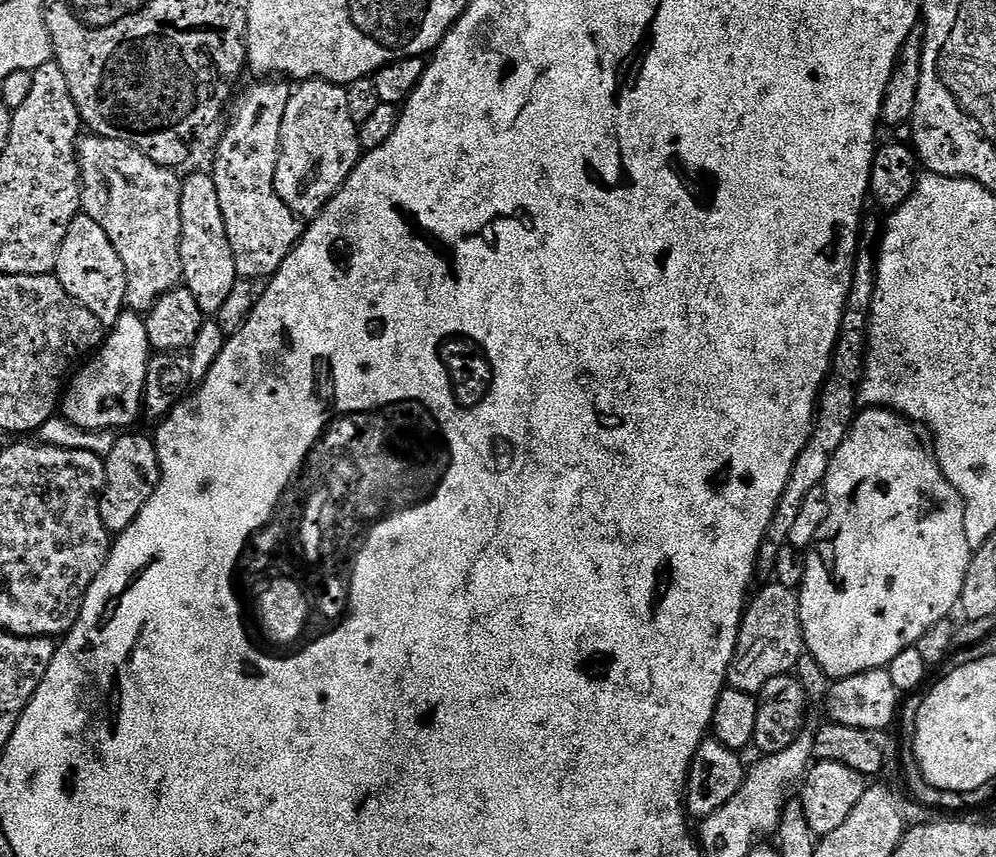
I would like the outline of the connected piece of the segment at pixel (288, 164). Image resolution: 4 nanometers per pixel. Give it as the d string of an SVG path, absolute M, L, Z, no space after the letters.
M323 80L301 83L293 91L290 102L286 106L286 114L282 118L280 157L276 163L276 177L274 178L278 198L282 198L285 206L297 218L305 218L304 216L315 218L335 196L336 191L347 182L349 174L356 169L361 155L358 125L352 116L352 111L348 109L348 88Z

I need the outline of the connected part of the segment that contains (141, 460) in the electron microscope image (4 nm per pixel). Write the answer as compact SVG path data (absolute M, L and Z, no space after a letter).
M132 434L121 435L124 437L113 443L112 447L108 449L104 460L104 491L100 493L100 518L104 523L104 527L112 534L126 531L136 521L142 506L146 506L150 494L154 494L156 484L160 481L160 463L158 462L155 443L149 437L147 440L144 436L128 435Z

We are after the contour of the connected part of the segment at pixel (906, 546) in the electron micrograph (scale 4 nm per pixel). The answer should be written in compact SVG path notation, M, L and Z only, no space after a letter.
M911 423L904 428L851 428L849 427L842 446L832 455L830 470L822 485L822 493L828 499L824 523L820 525L810 551L803 557L804 580L798 587L800 629L804 632L806 652L817 660L818 666L833 681L848 679L865 672L887 669L888 663L902 650L913 647L938 621L949 615L948 611L960 603L960 591L968 573L974 550L966 542L964 529L964 500L942 474L935 455L916 437L917 429Z

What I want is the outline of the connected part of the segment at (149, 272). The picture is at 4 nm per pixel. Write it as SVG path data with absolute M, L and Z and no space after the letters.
M95 134L89 135L87 138L81 139L78 144L78 167L80 169L80 202L82 205L83 215L89 216L94 222L98 222L98 226L102 226L102 230L106 230L106 238L110 238L110 242L114 246L114 250L118 254L118 258L124 267L126 274L126 282L128 289L124 295L127 307L133 308L141 314L147 313L153 308L157 300L164 296L167 292L175 289L181 283L184 271L182 270L182 258L180 257L180 235L182 234L182 218L180 217L180 186L181 177L177 175L171 168L163 168L154 162L150 162L150 158L146 158L146 154L142 154L142 150L138 150L134 146L130 146L126 142L118 142L117 140L106 140L103 136Z

